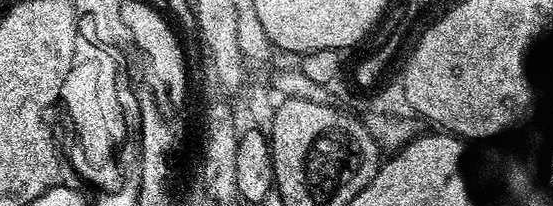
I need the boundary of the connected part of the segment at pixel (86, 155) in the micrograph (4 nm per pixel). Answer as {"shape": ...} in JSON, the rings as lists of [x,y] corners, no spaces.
{"shape":[[[89,64],[71,71],[63,90],[73,117],[76,142],[71,169],[75,175],[91,180],[98,189],[118,186],[118,160],[114,158],[114,152],[125,145],[127,138],[126,113],[121,111],[117,101],[118,73],[106,64],[99,65]]]}

